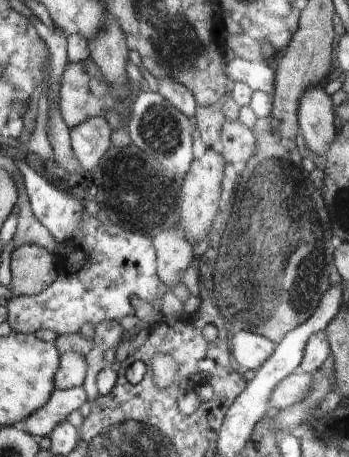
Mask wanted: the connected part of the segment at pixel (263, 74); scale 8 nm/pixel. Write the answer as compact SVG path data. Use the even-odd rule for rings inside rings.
M244 58L226 59L226 74L232 81L248 85L253 92L272 92L275 89L275 70L272 62L251 62Z

